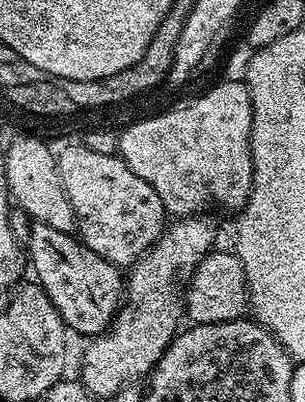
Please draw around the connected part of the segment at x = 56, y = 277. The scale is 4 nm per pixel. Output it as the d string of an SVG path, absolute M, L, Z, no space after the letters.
M41 221L32 222L26 257L30 262L31 272L32 269L36 272L35 280L40 288L46 291L46 295L54 303L58 315L71 332L72 329L76 333L88 333L87 335L99 335L106 332L126 297L126 281L117 266L94 255L94 251L90 251L90 247L86 247L83 241L77 239L72 233L54 231L54 227L46 227L46 223Z

